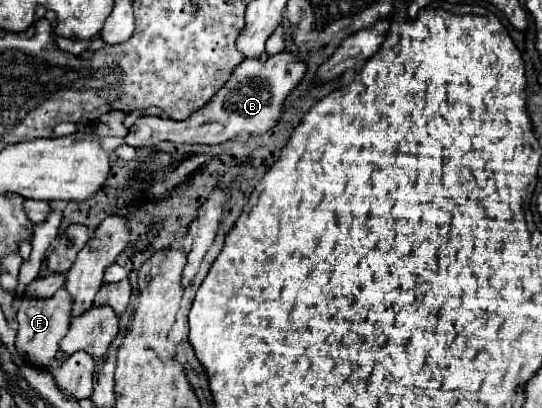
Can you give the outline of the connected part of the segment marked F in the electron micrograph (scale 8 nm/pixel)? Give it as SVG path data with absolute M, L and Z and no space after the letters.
M61 287L51 299L21 301L21 307L17 311L17 321L19 321L17 349L21 349L31 363L37 363L39 367L49 367L59 349L59 341L63 339L69 327L71 309L73 309L73 299L65 287Z

